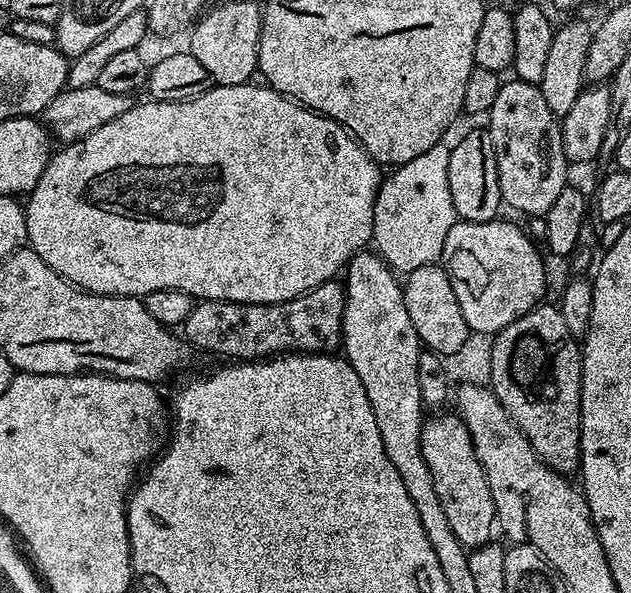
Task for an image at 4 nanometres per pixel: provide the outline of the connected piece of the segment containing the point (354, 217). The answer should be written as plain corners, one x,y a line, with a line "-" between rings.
260,82
216,84
189,100
153,100
148,98
145,101
145,104
140,104
140,102
133,103
132,108
126,110
126,114
118,114
118,118
114,118
114,122
106,122
106,126
98,126
98,130
94,130
94,134
86,134
86,138
65,143
61,147
64,149
61,152
59,149
52,159
48,161
46,170
42,170
42,178
38,178
38,186
34,186
34,190
27,193
26,211
24,213
26,230
28,231
27,243
38,254
38,258
42,258
42,262
46,262
46,266
50,266
50,270
54,270
69,284
75,284
76,287
82,288
86,292
93,292
99,296
134,296
143,298
149,296
154,290
182,290
197,301
229,300
230,302
242,302
243,304
277,304
278,302
286,302
299,296
305,296
308,292
313,292
318,286
322,286
326,281
333,279
337,275
335,272
339,268
341,271
357,252
365,251
372,244
374,202
378,198
378,192
382,183
382,168
381,165
373,160
372,155
356,141
356,137
347,128
340,125
337,120
332,120
321,112
314,112
311,108
306,108
304,105
296,103
289,96
275,92
275,90

